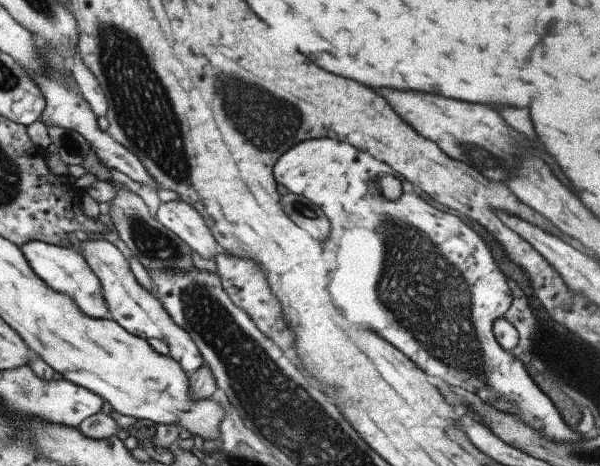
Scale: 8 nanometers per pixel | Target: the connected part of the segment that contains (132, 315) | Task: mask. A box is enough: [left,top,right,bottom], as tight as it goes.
[72,239,204,375]

